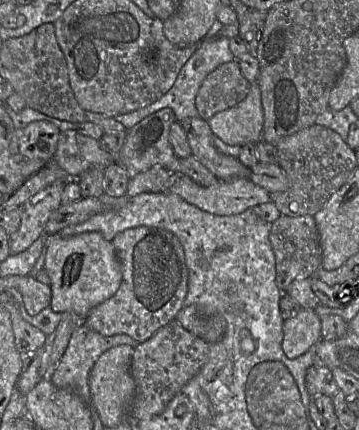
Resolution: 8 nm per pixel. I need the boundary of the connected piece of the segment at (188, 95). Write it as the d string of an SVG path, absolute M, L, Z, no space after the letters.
M215 20L205 38L200 42L198 49L192 54L192 56L181 68L172 87L159 100L133 112L116 115L113 117L113 119L122 124L127 130L129 130L148 115L151 115L163 108L172 109L175 117L176 113L179 115L187 115L186 119L200 117L195 105L195 98L202 82L220 65L235 60L235 57L229 49L230 38L221 37L218 35L222 27L223 25L218 20Z

